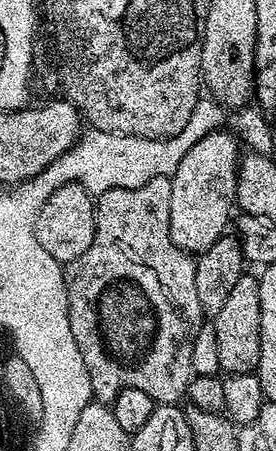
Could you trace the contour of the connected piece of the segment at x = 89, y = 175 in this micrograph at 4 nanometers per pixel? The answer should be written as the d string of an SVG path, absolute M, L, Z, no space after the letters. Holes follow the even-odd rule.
M202 97L195 103L195 108L187 119L186 126L178 135L166 140L139 139L138 136L121 136L118 133L99 131L88 128L82 132L80 139L63 155L44 168L41 173L49 173L49 197L61 186L75 182L94 197L115 187L139 187L151 178L170 177L178 169L179 163L187 152L191 151L200 139L220 130L224 125L226 110L211 97ZM57 169L57 173L53 173ZM57 177L57 181L53 181Z

